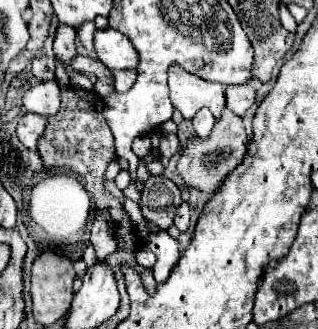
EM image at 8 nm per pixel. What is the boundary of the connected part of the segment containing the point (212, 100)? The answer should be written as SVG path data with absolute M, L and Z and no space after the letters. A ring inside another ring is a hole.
M177 65L169 69L169 89L175 109L179 109L186 120L192 120L199 109L207 107L219 121L225 109L225 85L181 71Z

